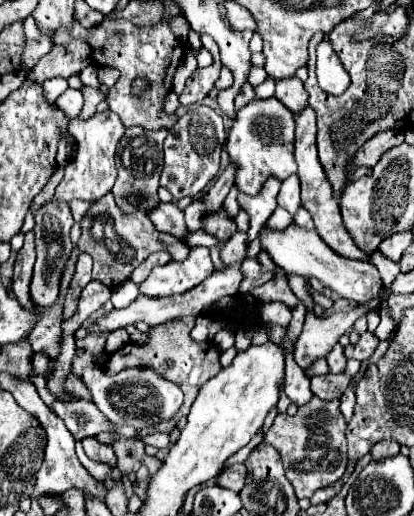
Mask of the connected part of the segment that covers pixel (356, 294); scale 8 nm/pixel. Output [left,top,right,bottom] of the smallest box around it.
[259,224,381,304]

